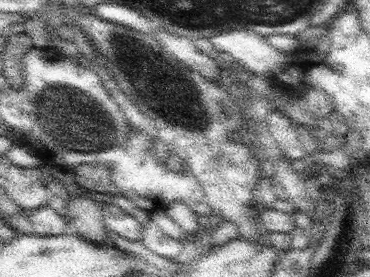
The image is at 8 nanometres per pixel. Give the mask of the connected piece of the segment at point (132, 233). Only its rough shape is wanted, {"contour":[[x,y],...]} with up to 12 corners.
{"contour":[[103,202],[109,232],[142,241],[144,225],[113,202]]}

